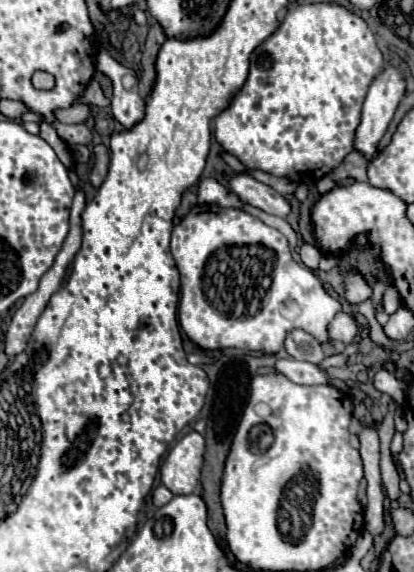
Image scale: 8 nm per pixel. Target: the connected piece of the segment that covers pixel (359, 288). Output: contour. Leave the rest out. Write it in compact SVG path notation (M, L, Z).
M349 272L345 276L345 298L355 298L355 304L359 304L365 298L371 298L371 288L365 284L365 280L355 274Z

